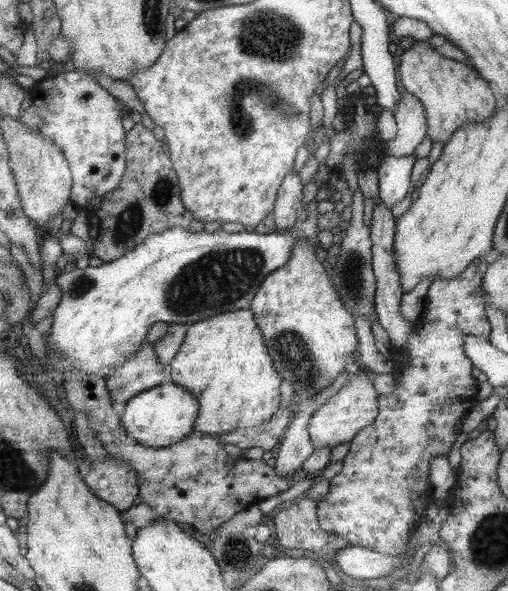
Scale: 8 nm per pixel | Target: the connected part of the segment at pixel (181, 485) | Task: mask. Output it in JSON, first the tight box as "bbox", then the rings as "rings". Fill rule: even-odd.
{"bbox":[62,371,299,536],"rings":[[[64,371],[62,378],[62,387],[67,395],[69,406],[74,412],[86,414],[87,424],[91,430],[95,430],[95,436],[101,441],[102,448],[113,458],[125,460],[129,466],[134,468],[138,477],[138,497],[142,500],[141,503],[153,508],[158,516],[173,520],[177,524],[180,523],[186,529],[195,530],[198,536],[215,531],[221,523],[231,519],[240,509],[245,509],[253,504],[260,505],[261,501],[269,497],[276,499],[276,496],[287,491],[291,483],[299,476],[293,474],[291,478],[284,479],[277,475],[273,467],[268,466],[261,459],[246,460],[244,457],[237,456],[235,458],[235,483],[231,485],[231,457],[223,451],[223,445],[215,445],[215,439],[205,437],[203,432],[199,433],[193,429],[181,442],[167,447],[137,445],[133,438],[125,435],[123,426],[119,424],[120,416],[112,409],[112,400],[105,388],[102,375],[96,377],[82,375],[78,371]]]}

